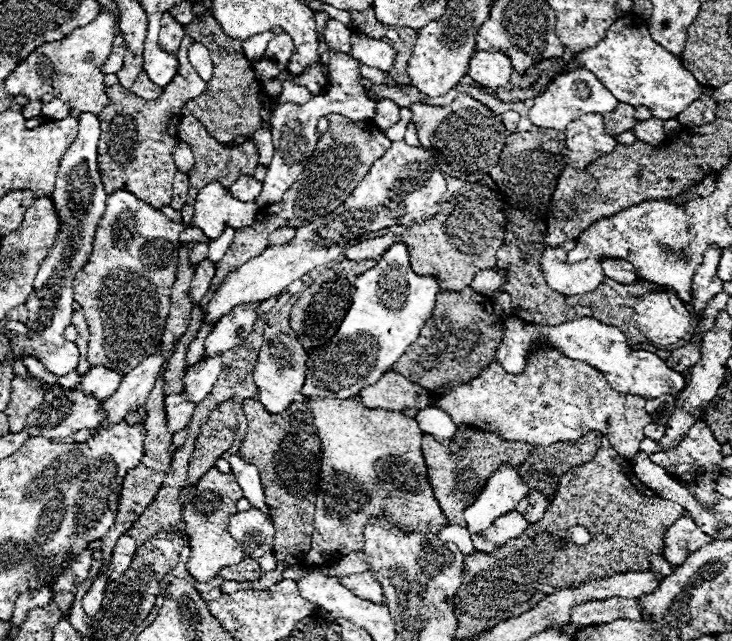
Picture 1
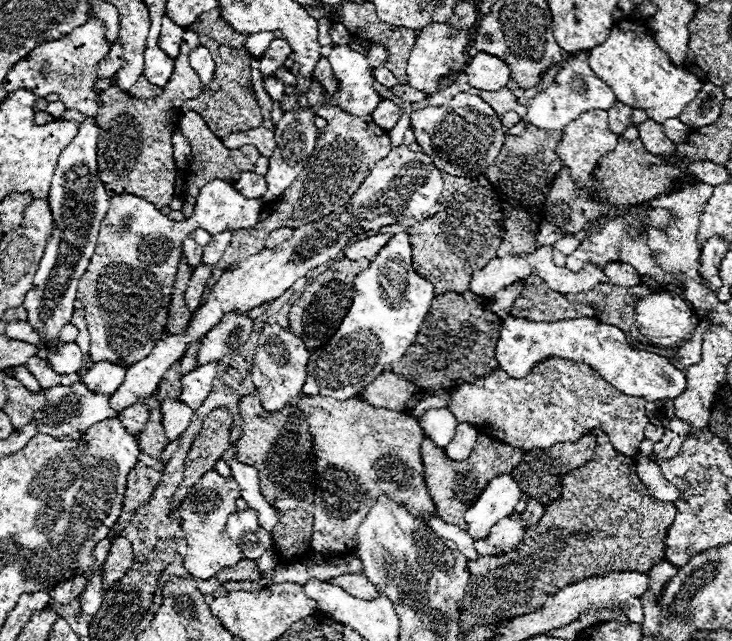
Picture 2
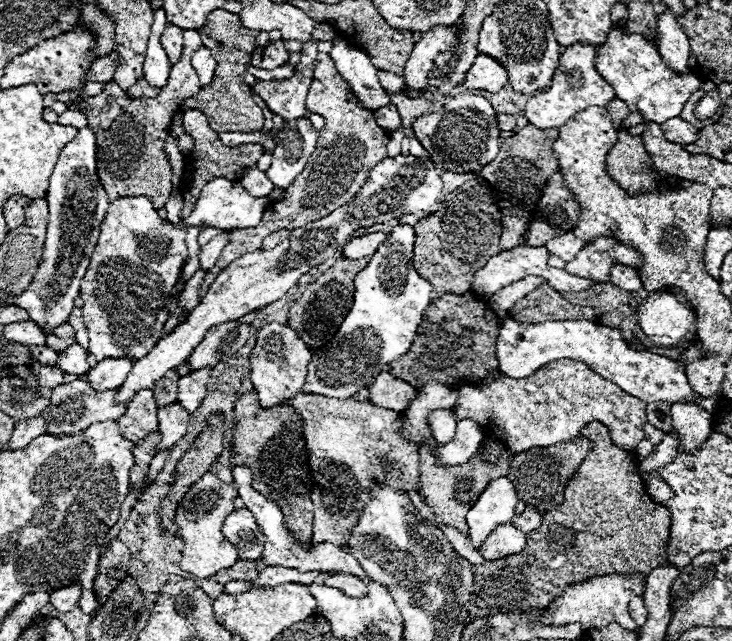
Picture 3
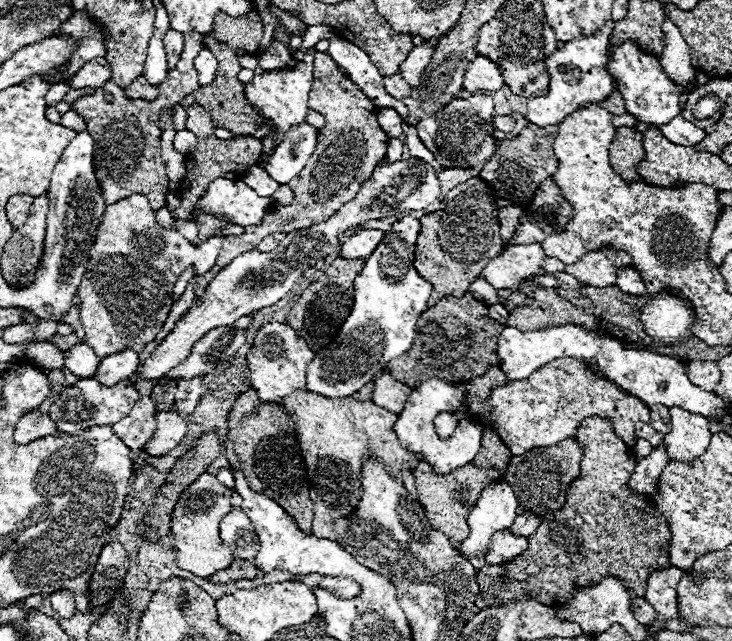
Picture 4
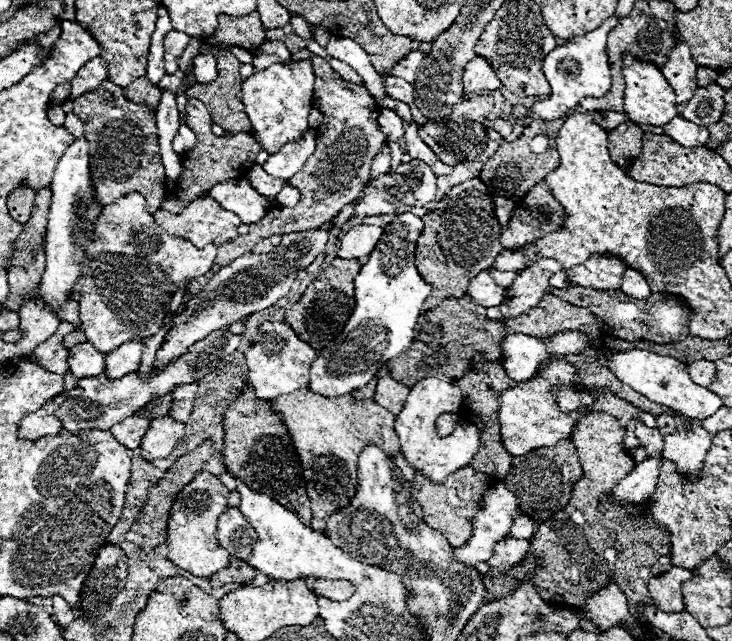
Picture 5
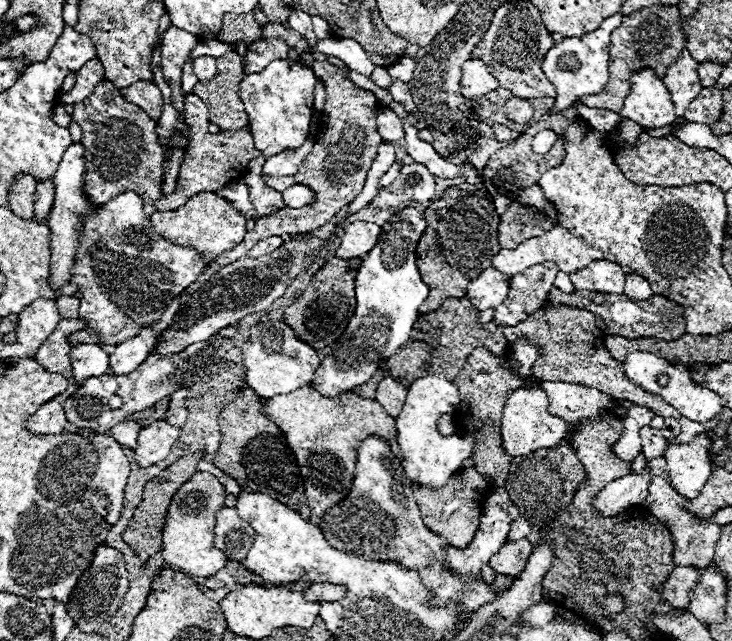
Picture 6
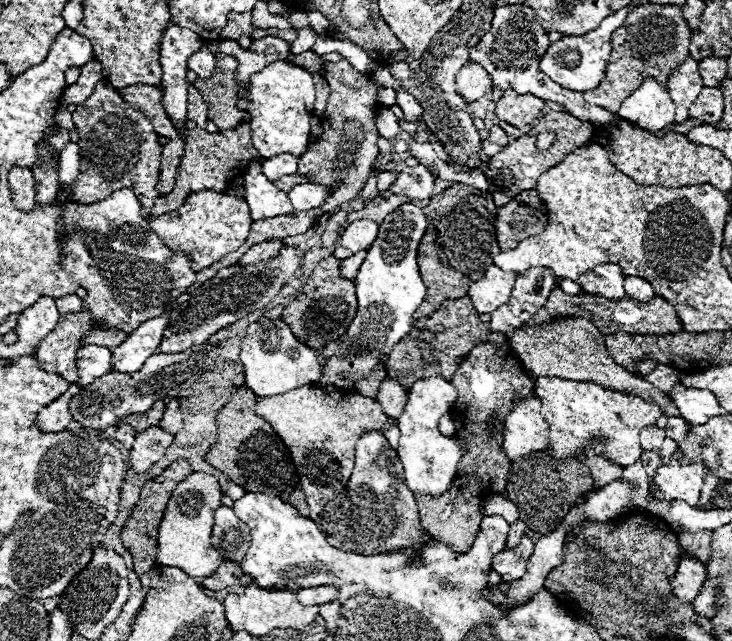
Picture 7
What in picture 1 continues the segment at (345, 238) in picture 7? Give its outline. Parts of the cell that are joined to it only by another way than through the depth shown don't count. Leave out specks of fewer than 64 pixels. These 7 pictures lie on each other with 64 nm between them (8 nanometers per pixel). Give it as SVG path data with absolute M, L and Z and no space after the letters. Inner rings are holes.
M386 234L380 238L372 238L372 240L364 240L356 246L350 246L344 250L344 256L348 260L378 260L382 258L382 254L398 240L396 234Z

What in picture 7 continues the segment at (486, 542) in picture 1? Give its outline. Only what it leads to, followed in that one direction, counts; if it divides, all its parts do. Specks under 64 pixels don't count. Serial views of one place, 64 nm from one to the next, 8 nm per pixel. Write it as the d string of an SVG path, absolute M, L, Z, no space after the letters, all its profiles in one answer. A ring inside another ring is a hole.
M524 535L518 546L504 548L492 558L492 570L496 570L504 582L518 580L526 572L526 564L528 558L532 556L532 550L534 550L534 542Z

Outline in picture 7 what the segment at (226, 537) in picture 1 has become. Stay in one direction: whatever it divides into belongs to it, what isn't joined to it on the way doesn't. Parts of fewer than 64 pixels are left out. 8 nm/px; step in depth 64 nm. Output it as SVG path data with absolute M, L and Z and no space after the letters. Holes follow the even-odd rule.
M192 472L174 488L158 530L158 564L180 568L192 578L206 578L218 570L224 558L212 546L210 534L214 526L214 510L222 506L222 496L224 494L218 480L206 472Z

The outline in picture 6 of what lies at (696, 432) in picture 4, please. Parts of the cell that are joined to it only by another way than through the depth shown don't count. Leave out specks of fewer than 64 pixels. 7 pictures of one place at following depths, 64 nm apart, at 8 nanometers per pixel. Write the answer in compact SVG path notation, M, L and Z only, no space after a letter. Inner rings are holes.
M700 432L688 444L670 442L664 450L664 458L668 462L668 472L672 486L686 498L696 498L704 482L710 474L708 462L710 438L706 432Z

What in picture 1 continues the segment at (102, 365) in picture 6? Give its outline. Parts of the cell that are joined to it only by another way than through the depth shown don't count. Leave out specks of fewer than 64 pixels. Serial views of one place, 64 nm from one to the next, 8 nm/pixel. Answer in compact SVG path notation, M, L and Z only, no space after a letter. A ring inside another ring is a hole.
M82 114L80 116L80 130L74 144L66 150L64 158L60 160L60 170L56 178L56 188L52 192L52 202L56 206L56 212L62 220L58 238L50 250L50 256L40 266L36 280L34 280L34 292L26 298L28 306L28 336L26 338L10 338L10 352L16 358L32 356L40 360L48 372L54 376L66 376L68 372L76 370L78 366L78 348L74 342L64 340L64 328L72 320L72 286L76 272L86 264L94 230L98 220L104 214L106 208L106 192L100 182L98 174L98 162L96 162L96 144L100 138L100 118L96 114Z

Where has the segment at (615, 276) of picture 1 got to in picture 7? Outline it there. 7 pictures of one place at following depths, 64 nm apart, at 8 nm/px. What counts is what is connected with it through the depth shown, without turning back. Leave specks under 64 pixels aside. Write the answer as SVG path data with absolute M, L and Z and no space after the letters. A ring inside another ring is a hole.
M626 276L624 290L626 290L626 296L630 296L634 300L648 302L650 298L654 298L654 290L652 290L650 282L640 278L640 276Z

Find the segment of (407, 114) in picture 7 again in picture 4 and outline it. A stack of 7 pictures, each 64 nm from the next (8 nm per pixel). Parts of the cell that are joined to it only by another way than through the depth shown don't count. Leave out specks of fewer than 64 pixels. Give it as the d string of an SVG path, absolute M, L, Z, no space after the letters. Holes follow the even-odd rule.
M394 74L394 76L384 76L384 86L386 86L386 92L390 94L390 96L394 96L394 98L406 98L406 96L410 96L410 92L412 92L412 88L404 82L404 78L402 76L398 76L398 74Z

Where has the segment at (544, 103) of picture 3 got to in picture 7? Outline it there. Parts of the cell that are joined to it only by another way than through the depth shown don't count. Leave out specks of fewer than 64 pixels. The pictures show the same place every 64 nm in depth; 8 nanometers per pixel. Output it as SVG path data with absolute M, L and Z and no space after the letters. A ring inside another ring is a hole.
M630 6L618 10L616 14L604 18L602 24L596 30L590 30L584 36L564 36L562 40L550 44L550 48L546 50L546 54L540 60L540 70L566 90L588 92L588 90L598 88L598 84L606 76L606 64L608 64L608 58L610 58L610 52L612 52L610 36L618 26L622 26L622 22L624 22L624 18L628 16L630 10L632 10Z

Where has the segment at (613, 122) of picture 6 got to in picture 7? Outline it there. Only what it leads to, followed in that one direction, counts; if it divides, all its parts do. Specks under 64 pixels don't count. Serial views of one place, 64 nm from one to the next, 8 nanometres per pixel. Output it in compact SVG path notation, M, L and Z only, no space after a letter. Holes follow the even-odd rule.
M512 4L512 6L498 6L494 10L492 26L490 30L482 36L482 40L470 48L470 62L478 62L484 66L484 70L490 74L494 80L496 88L502 90L516 90L518 94L534 94L542 100L552 100L558 102L566 108L566 112L574 114L576 118L584 122L592 122L594 128L606 126L610 120L616 118L616 114L610 114L608 110L602 110L600 106L592 106L584 102L584 96L578 92L568 92L554 84L546 74L540 72L538 64L542 60L542 54L548 50L550 40L546 30L540 26L534 10L526 4Z

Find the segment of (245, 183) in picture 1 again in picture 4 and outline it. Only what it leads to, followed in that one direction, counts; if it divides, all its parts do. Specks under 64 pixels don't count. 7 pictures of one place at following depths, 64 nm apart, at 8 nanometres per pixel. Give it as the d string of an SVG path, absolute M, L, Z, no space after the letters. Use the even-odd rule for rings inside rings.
M252 166L246 176L244 176L244 182L246 186L250 186L258 196L272 196L276 190L278 190L278 182L272 180L264 168L260 166Z

